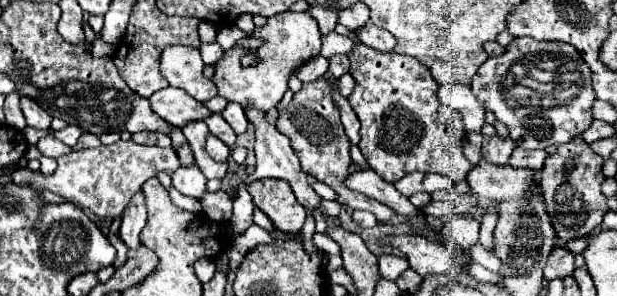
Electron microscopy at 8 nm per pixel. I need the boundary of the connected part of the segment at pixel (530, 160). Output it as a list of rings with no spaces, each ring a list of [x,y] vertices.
[[[515,148],[511,154],[509,164],[513,168],[531,168],[531,170],[541,170],[543,162],[547,158],[545,150],[523,150],[523,148]]]

